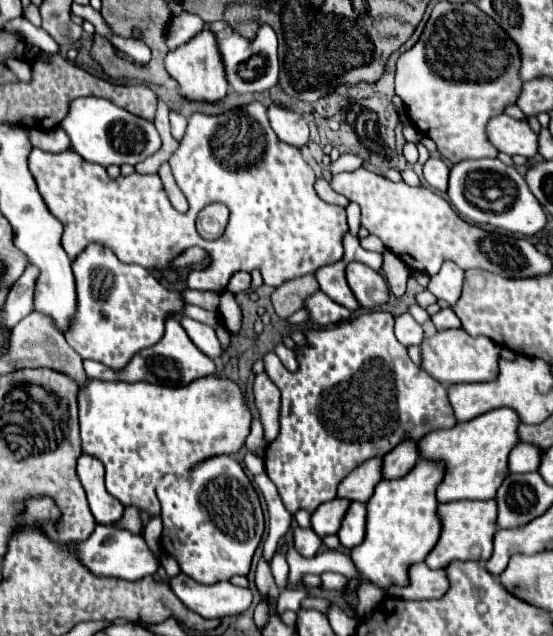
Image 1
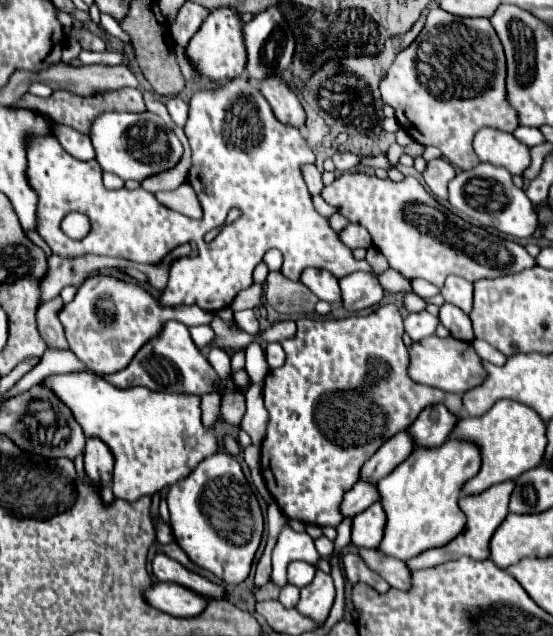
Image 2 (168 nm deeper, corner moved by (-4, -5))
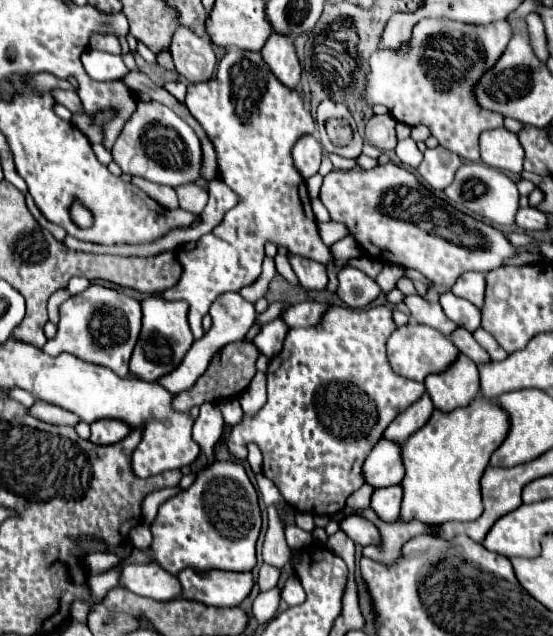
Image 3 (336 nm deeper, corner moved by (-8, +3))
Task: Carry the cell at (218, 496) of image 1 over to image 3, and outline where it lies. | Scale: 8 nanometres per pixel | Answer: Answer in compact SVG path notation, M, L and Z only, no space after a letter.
M214 461L196 473L194 483L186 491L180 491L160 507L152 523L154 541L150 551L168 573L178 573L186 567L196 571L252 571L260 525L258 493L242 463Z

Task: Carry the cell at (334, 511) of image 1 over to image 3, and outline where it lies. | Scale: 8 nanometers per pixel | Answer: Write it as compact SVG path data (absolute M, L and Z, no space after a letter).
M380 439L370 451L362 475L364 483L372 483L374 489L398 485L404 477L400 447L388 439Z

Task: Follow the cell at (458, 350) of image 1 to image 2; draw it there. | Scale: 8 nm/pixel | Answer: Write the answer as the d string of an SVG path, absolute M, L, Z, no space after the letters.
M436 335L426 337L422 341L416 341L408 347L408 377L416 383L428 385L428 387L436 387L448 393L456 393L462 395L466 391L470 391L472 387L480 385L486 377L486 371L480 363L480 357L476 355L472 343L460 343L458 339L440 339Z

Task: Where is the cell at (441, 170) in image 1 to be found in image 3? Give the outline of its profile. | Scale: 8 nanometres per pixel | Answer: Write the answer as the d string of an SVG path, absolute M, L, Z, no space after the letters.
M438 145L436 149L426 149L424 161L418 165L418 173L430 187L446 189L452 183L460 165L462 159L456 153Z

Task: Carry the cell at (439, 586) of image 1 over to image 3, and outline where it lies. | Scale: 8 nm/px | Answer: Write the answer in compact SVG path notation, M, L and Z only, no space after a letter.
M346 517L340 523L340 529L346 531L348 537L354 543L360 543L362 547L380 543L380 531L376 531L374 523L368 523L368 519L364 519L364 517Z

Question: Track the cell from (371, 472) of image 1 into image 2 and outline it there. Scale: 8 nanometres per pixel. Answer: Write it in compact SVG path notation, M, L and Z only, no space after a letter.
M408 429L396 433L374 453L372 459L364 463L360 477L378 483L380 477L386 477L390 471L394 471L414 451L412 447L414 447L414 439Z

